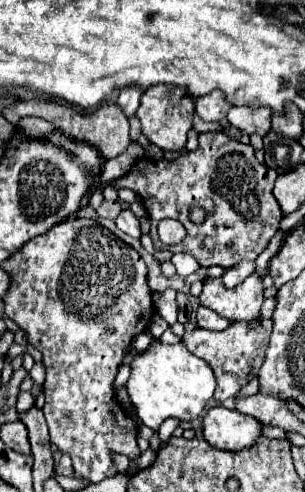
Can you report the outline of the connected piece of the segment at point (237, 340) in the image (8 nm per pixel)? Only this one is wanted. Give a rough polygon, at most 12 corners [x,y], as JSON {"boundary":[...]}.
{"boundary":[[272,321],[226,331],[196,327],[182,341],[218,379],[222,403],[258,375]]}

